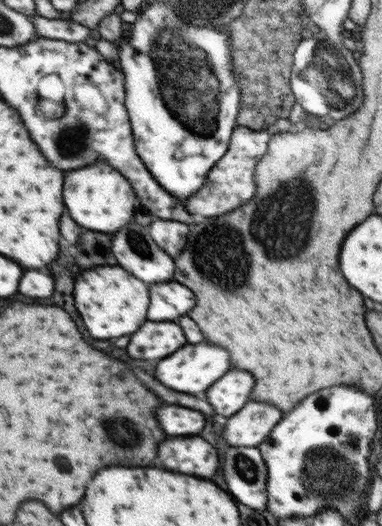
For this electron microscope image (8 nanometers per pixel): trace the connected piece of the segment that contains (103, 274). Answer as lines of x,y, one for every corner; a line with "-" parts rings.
97,267
87,269
79,275
75,283
75,307
85,321
87,331
95,339
117,339
123,335
135,333
147,321
149,307
149,289
143,281
135,279
131,273
121,267

